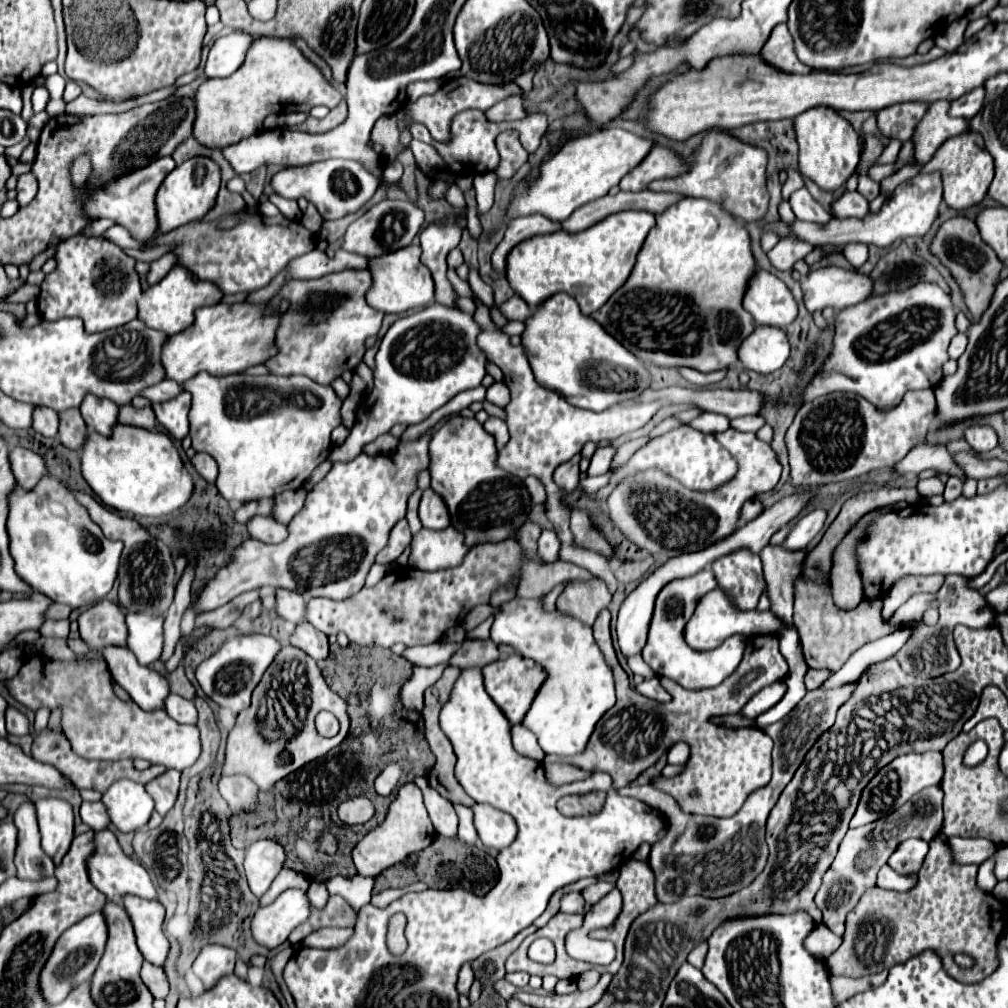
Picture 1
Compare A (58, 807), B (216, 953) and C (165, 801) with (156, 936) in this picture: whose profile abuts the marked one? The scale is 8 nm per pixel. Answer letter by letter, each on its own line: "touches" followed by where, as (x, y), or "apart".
A: apart
B: apart
C: apart

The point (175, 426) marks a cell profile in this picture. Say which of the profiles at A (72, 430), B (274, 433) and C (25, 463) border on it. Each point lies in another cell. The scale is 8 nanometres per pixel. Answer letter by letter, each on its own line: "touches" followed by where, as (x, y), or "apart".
A: apart
B: touches (189, 408)
C: apart

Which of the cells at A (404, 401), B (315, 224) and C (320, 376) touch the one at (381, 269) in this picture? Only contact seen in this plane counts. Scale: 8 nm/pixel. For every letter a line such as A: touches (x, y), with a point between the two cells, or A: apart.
A: touches (419, 308)
B: apart
C: touches (367, 291)

